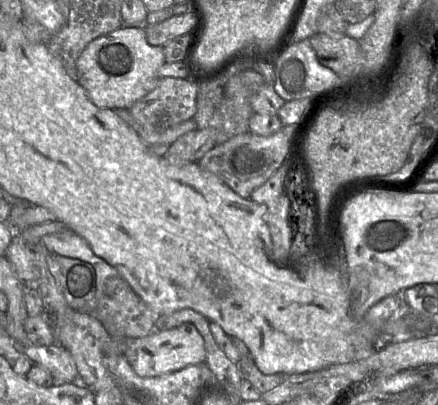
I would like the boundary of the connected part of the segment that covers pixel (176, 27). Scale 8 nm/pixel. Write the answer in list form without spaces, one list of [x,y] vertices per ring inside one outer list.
[[[186,13],[147,26],[145,29],[147,41],[150,45],[164,47],[174,38],[187,34],[194,23],[194,15]]]

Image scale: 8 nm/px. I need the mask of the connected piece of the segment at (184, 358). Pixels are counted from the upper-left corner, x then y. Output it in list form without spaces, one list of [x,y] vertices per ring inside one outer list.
[[[184,323],[170,330],[154,330],[148,336],[137,339],[137,353],[132,369],[140,377],[156,378],[204,363],[205,360],[206,349],[202,335],[193,324]]]

